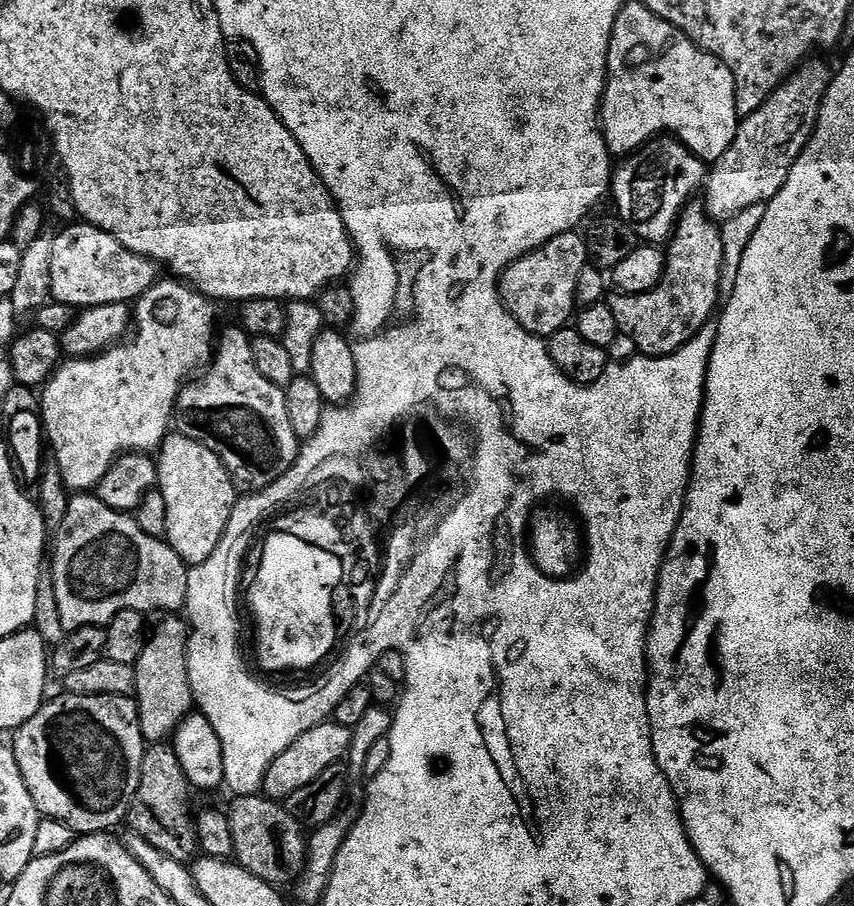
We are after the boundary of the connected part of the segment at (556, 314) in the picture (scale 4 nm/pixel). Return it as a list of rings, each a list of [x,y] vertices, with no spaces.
[[[576,230],[558,234],[520,260],[512,261],[498,281],[500,301],[509,316],[531,336],[553,336],[559,328],[565,327],[573,319],[574,309],[577,307],[578,274],[582,274],[587,264],[588,251],[584,245],[584,236]]]

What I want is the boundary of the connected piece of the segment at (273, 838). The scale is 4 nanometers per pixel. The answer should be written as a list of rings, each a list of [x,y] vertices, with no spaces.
[[[263,794],[255,796],[237,796],[231,801],[232,809],[226,815],[230,822],[230,834],[234,838],[234,860],[250,874],[262,878],[273,886],[284,886],[288,879],[301,871],[306,855],[306,836],[302,826],[284,809],[283,803],[269,800]]]

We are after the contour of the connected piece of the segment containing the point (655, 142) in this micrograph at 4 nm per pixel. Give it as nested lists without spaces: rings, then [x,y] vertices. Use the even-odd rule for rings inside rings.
[[[653,138],[631,156],[615,165],[610,185],[610,200],[616,203],[615,215],[627,224],[637,241],[660,246],[671,237],[684,207],[697,195],[706,179],[705,161],[675,138]]]

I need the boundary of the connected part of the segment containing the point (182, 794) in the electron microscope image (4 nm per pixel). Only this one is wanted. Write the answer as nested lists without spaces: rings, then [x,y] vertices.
[[[168,742],[149,743],[144,749],[140,781],[128,811],[127,827],[132,827],[135,835],[150,842],[154,850],[162,850],[162,854],[181,862],[191,861],[198,852],[191,794],[187,776],[179,765],[173,745]]]

